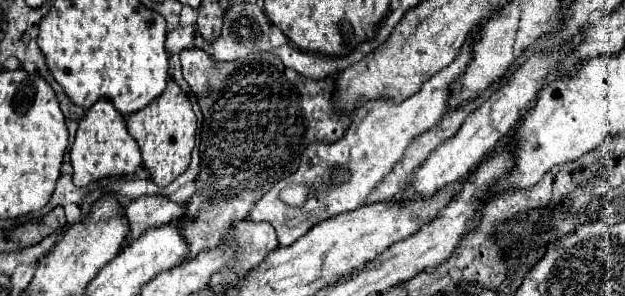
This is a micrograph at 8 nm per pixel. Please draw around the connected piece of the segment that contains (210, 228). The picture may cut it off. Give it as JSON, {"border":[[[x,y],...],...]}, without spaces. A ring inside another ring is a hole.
{"border":[[[201,49],[181,51],[183,79],[199,99],[203,111],[201,127],[201,171],[197,177],[197,191],[185,203],[187,215],[181,217],[185,241],[189,241],[189,259],[199,251],[215,249],[221,245],[223,235],[233,221],[247,219],[251,207],[281,179],[297,171],[303,151],[313,141],[337,141],[351,123],[351,115],[341,115],[331,107],[333,79],[309,79],[283,65],[277,55],[265,53],[259,59],[213,63]],[[207,85],[213,85],[209,91]]]}

